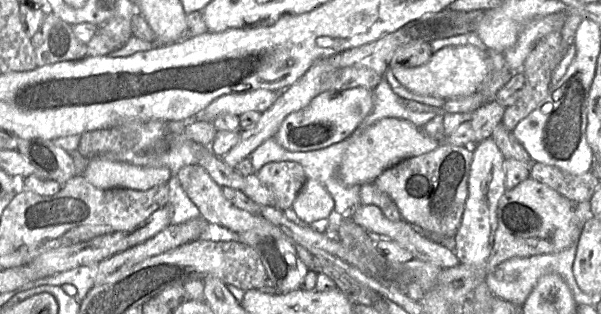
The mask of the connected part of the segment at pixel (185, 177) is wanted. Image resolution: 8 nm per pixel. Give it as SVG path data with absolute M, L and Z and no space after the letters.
M197 165L183 166L179 170L178 176L183 189L199 208L201 217L209 222L206 230L197 240L223 241L237 239L239 233L257 225L258 220L262 218L261 215L251 214L233 206L225 198L221 187L202 167Z

